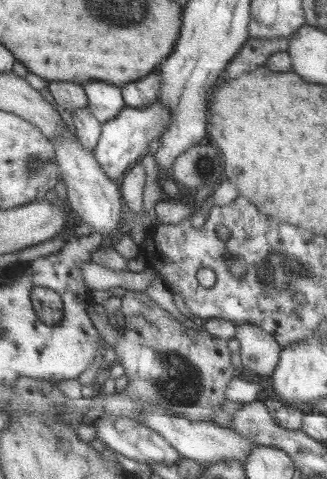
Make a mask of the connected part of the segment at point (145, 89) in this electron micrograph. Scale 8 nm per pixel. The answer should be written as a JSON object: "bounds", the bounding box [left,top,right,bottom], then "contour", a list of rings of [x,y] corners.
{"bounds":[121,72,160,107],"contour":[[[152,72],[144,78],[138,78],[121,86],[126,107],[146,107],[158,99],[160,73]]]}

